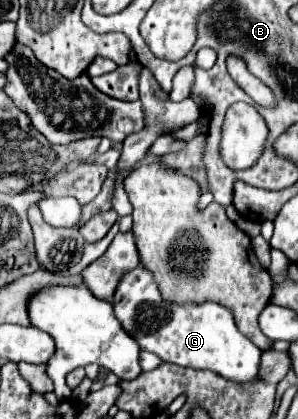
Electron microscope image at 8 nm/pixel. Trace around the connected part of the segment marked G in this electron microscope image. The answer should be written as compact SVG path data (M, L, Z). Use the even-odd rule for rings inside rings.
M142 263L122 275L110 303L122 329L144 351L158 355L164 363L192 369L210 369L236 383L254 381L258 377L258 363L262 351L238 331L234 315L226 305L220 305L216 301L168 301L162 297L152 271L146 269Z

